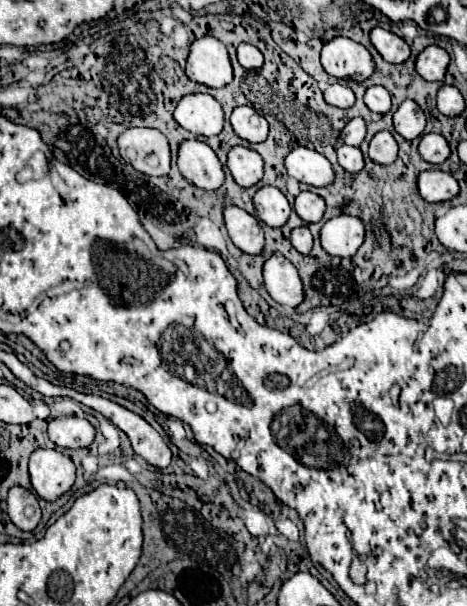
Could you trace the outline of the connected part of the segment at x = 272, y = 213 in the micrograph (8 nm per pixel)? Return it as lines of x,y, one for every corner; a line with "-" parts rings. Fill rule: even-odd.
278,187
258,189
252,201
256,207
256,215
270,227
282,227
292,213
286,195

